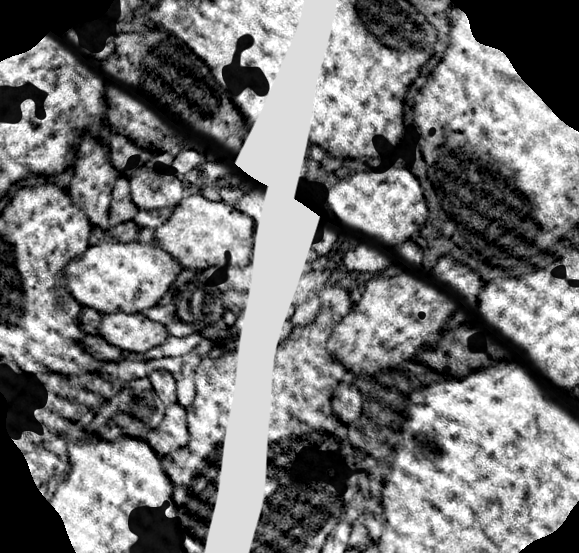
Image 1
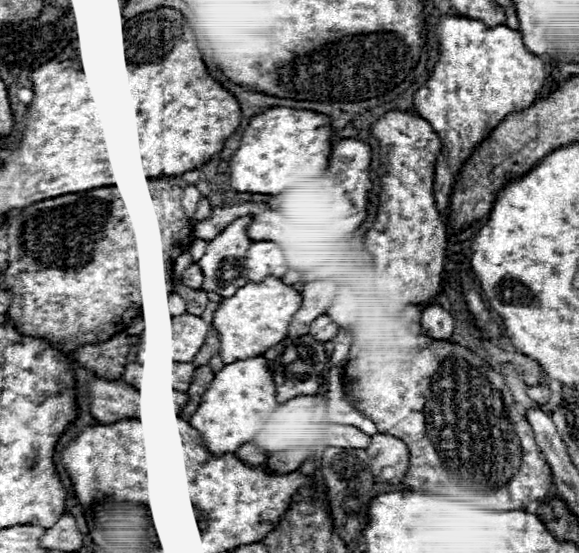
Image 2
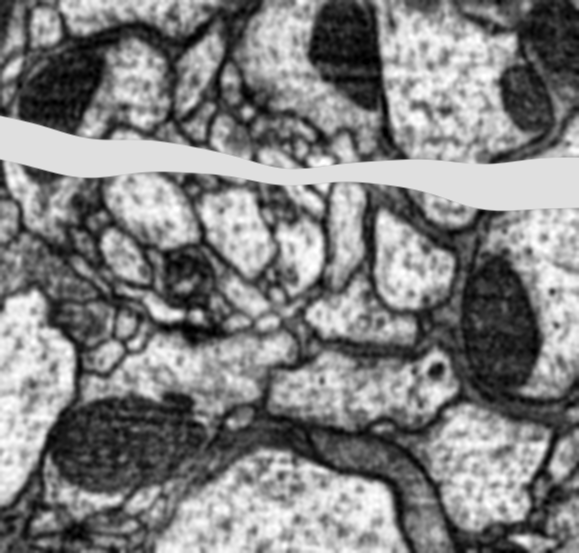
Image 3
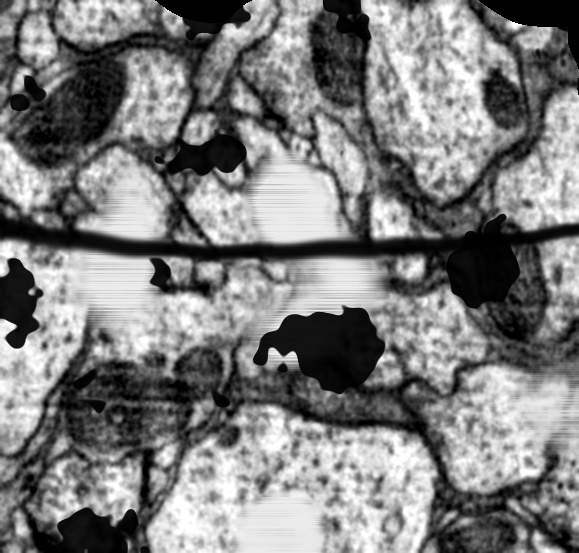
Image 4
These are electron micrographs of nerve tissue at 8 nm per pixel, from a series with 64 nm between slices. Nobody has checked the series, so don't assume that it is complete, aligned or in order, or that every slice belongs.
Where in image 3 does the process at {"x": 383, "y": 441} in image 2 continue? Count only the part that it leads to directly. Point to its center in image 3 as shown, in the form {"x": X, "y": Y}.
{"x": 101, "y": 359}

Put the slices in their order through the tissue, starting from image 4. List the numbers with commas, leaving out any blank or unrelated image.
4, 3, 1, 2

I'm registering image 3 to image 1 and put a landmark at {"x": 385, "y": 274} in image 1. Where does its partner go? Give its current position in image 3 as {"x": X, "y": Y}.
{"x": 336, "y": 355}

